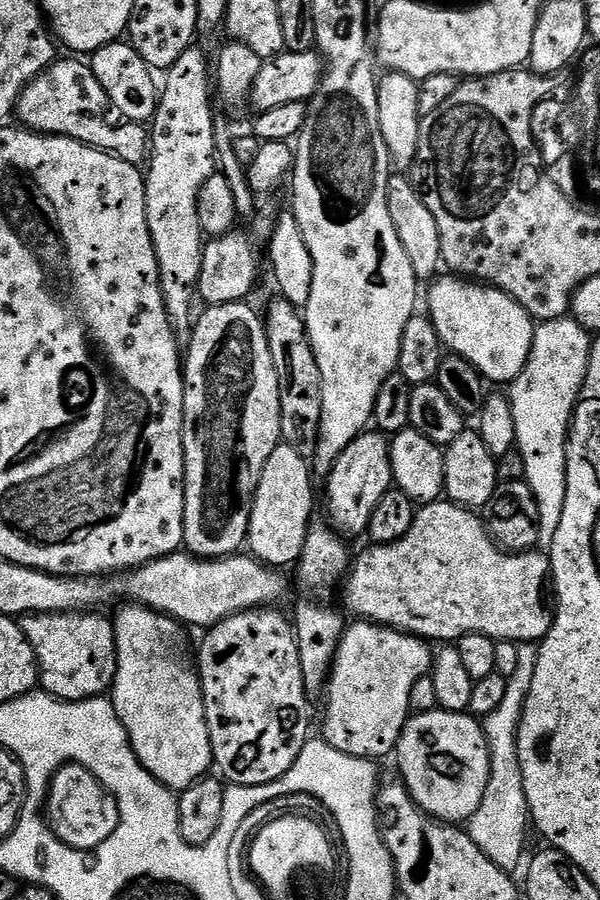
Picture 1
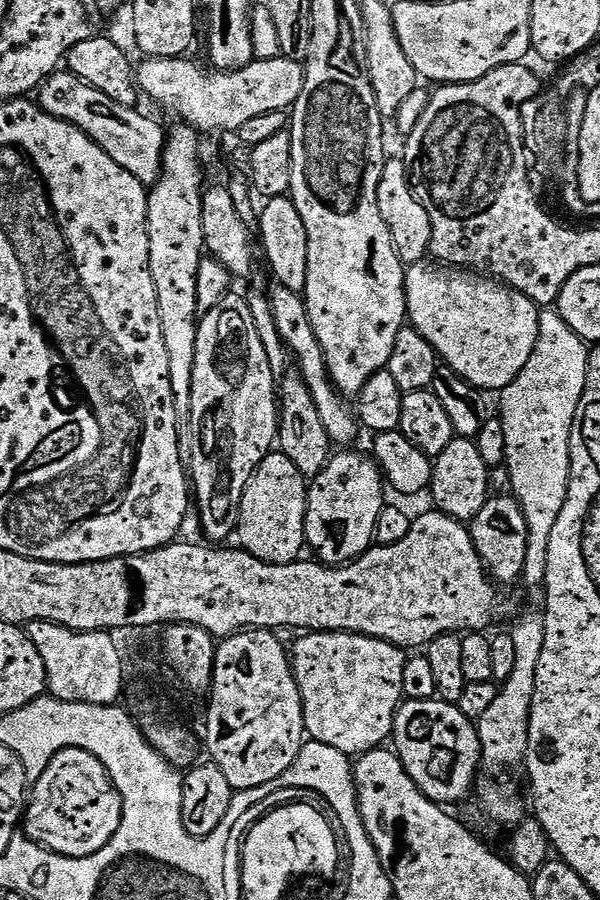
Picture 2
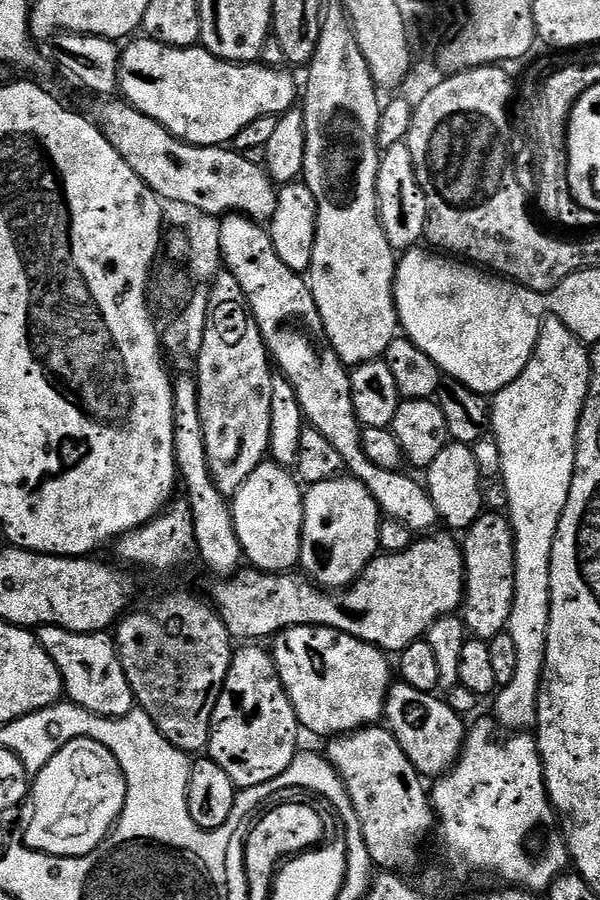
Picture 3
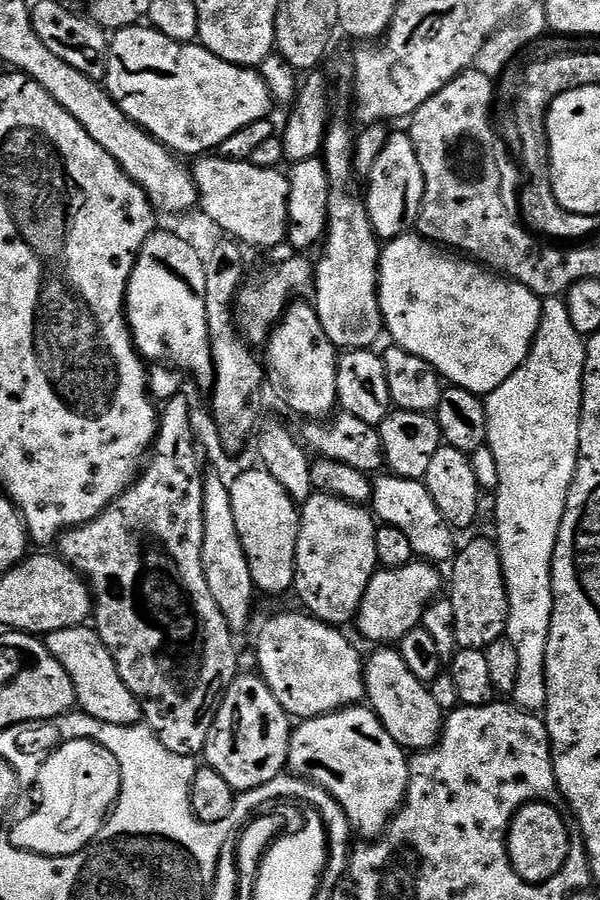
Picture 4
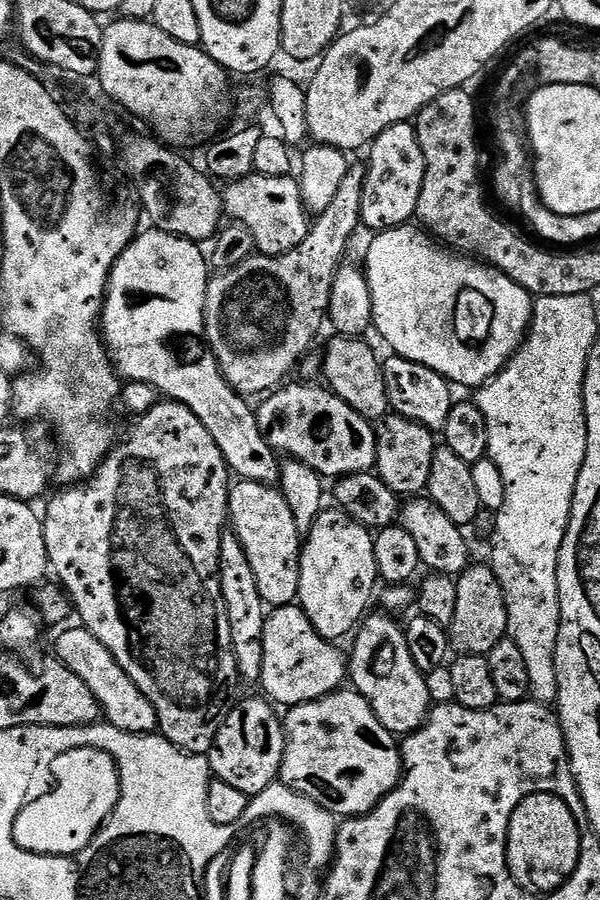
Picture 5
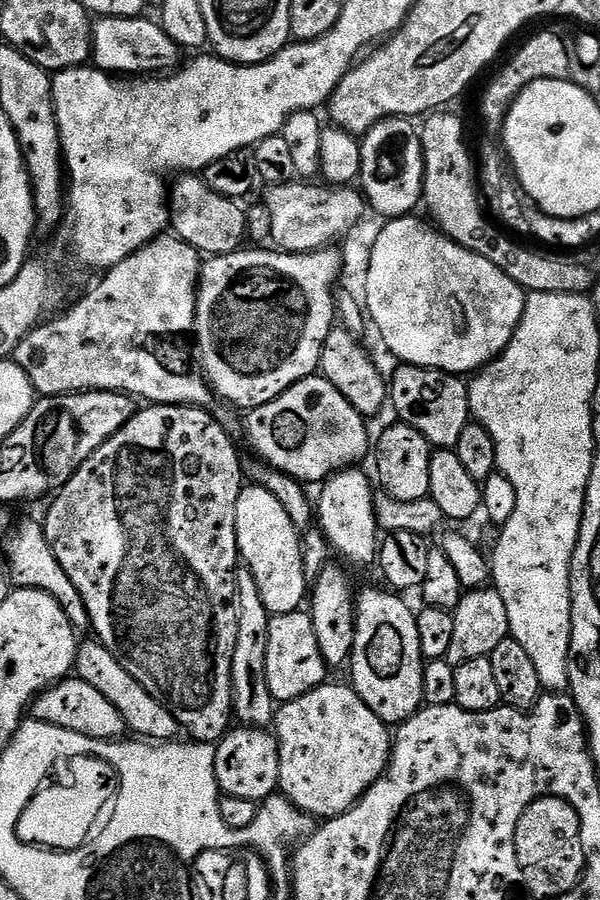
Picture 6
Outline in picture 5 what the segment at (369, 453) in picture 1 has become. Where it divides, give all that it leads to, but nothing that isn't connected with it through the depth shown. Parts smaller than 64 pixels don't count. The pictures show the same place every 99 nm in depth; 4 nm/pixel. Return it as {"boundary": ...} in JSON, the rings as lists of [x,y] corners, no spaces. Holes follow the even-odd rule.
{"boundary":[[[324,510],[314,521],[312,529],[303,537],[300,549],[300,577],[298,578],[298,607],[314,626],[316,633],[324,640],[340,642],[343,636],[351,637],[369,611],[372,591],[378,585],[380,571],[374,558],[374,536],[354,518],[339,510]]]}

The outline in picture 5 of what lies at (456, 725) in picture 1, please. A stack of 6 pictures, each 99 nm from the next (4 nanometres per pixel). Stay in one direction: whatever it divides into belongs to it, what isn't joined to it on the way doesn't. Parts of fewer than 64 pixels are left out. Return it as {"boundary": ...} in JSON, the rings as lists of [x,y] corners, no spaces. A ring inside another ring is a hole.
{"boundary":[[[369,615],[351,641],[350,684],[352,680],[351,687],[366,698],[384,729],[403,738],[422,727],[432,699],[425,673],[420,672],[418,666],[414,666],[414,658],[410,658],[410,646],[406,646],[403,627],[399,623],[396,625],[391,615],[379,615]]]}

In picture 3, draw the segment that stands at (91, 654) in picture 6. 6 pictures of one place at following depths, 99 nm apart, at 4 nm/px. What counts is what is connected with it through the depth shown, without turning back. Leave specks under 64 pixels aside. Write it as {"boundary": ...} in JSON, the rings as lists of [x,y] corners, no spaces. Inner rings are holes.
{"boundary":[[[46,624],[39,629],[38,639],[46,654],[50,654],[54,666],[58,666],[64,683],[64,696],[71,703],[95,716],[124,716],[133,711],[132,687],[122,670],[116,641],[107,631],[71,632]]]}

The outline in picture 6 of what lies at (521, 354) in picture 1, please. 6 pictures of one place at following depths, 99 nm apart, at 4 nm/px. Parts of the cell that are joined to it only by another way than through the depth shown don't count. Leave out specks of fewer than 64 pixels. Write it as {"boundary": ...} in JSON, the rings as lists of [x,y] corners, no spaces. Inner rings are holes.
{"boundary":[[[409,214],[399,216],[396,220],[387,221],[385,229],[378,237],[378,242],[374,245],[373,253],[370,254],[370,268],[366,274],[366,304],[364,308],[367,319],[371,323],[372,320],[376,323],[376,328],[380,331],[385,346],[397,356],[397,361],[412,364],[415,368],[434,368],[438,372],[449,374],[475,373],[481,366],[492,363],[510,342],[510,338],[524,313],[526,293],[518,286],[518,282],[514,282],[514,278],[502,274],[502,270],[498,270],[498,266],[494,266],[494,262],[466,250],[461,244],[455,244],[431,223],[428,223],[429,225],[423,224],[422,221],[415,220],[415,218],[415,215]]]}

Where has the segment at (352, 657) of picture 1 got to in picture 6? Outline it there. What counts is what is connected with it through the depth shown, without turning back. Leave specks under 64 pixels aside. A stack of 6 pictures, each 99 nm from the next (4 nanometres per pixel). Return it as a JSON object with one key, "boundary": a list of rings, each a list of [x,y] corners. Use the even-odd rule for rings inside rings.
{"boundary":[[[307,611],[274,616],[268,622],[266,638],[266,682],[273,701],[287,702],[325,683],[326,665],[314,638],[314,626]]]}

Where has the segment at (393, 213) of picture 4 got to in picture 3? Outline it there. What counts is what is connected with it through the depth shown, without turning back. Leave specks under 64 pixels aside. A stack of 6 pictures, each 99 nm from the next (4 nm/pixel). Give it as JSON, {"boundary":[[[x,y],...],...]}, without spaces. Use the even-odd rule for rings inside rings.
{"boundary":[[[407,143],[383,149],[376,179],[376,197],[380,207],[380,224],[390,246],[397,250],[417,247],[425,239],[428,230],[428,203],[416,177],[414,158],[410,158]]]}

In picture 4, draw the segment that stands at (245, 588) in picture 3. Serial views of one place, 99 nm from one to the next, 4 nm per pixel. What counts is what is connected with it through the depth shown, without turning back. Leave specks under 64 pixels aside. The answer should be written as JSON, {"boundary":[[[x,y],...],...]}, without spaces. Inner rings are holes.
{"boundary":[[[427,562],[378,570],[370,578],[370,586],[366,586],[366,594],[360,603],[360,611],[354,617],[354,624],[360,627],[366,639],[373,640],[373,645],[395,645],[406,638],[410,630],[421,627],[424,611],[441,595],[440,572],[439,567]]]}

